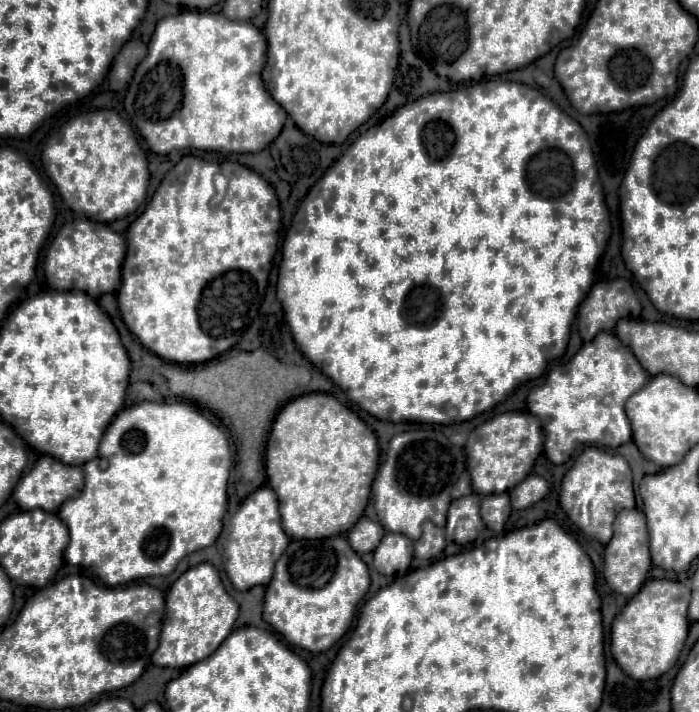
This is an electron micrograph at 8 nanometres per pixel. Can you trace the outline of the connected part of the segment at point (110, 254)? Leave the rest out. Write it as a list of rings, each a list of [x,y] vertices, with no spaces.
[[[77,218],[65,224],[53,238],[45,254],[45,278],[58,291],[81,290],[93,298],[115,292],[121,284],[121,271],[126,256],[126,241],[108,224]]]

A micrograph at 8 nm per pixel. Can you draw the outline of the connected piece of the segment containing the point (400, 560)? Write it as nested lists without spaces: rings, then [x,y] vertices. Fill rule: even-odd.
[[[387,532],[373,554],[373,566],[379,574],[393,576],[407,572],[413,558],[413,540],[403,534]]]

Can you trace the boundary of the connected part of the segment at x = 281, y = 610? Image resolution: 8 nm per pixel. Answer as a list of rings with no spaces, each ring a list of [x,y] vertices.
[[[331,536],[323,540],[291,540],[285,554],[277,560],[273,580],[265,590],[263,620],[269,622],[289,644],[309,652],[325,652],[347,632],[357,604],[369,590],[369,570],[359,554],[349,546],[345,536]]]

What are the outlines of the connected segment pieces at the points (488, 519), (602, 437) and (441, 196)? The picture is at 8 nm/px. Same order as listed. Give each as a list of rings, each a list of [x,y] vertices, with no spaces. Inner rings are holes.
[[[508,493],[485,496],[481,500],[481,518],[485,526],[493,532],[502,532],[511,512]]]
[[[599,332],[591,342],[565,364],[555,366],[547,374],[547,382],[527,396],[527,408],[535,414],[545,430],[545,454],[553,464],[569,460],[579,444],[597,444],[617,448],[631,440],[631,426],[623,410],[625,400],[645,386],[649,376],[623,346],[613,332]]]
[[[498,77],[479,82],[473,85],[459,84],[459,88],[450,92],[437,92],[429,94],[425,98],[419,98],[409,104],[409,106],[399,106],[387,120],[383,120],[381,124],[369,128],[365,134],[361,134],[347,150],[345,154],[325,172],[325,176],[317,182],[317,186],[313,186],[313,190],[309,190],[309,194],[305,196],[303,204],[299,206],[299,210],[295,212],[289,232],[285,236],[283,242],[283,250],[281,250],[281,266],[279,266],[279,280],[277,280],[277,298],[283,306],[285,312],[285,320],[291,328],[291,334],[297,342],[297,346],[301,348],[301,352],[325,374],[329,376],[337,386],[341,386],[347,394],[347,398],[351,402],[355,402],[359,408],[367,410],[371,416],[379,418],[379,420],[387,420],[391,422],[425,422],[425,424],[457,424],[457,422],[465,422],[475,418],[477,414],[493,408],[495,404],[503,402],[507,398],[509,392],[513,392],[519,384],[539,378],[545,372],[545,366],[549,360],[561,356],[567,348],[569,342],[569,326],[575,318],[575,312],[581,304],[581,300],[585,298],[585,294],[589,292],[589,288],[595,283],[596,276],[602,274],[599,270],[599,261],[605,252],[605,246],[611,236],[611,224],[609,224],[609,212],[603,200],[603,188],[599,188],[599,178],[597,178],[597,168],[595,168],[595,158],[591,152],[591,144],[589,138],[583,134],[581,126],[577,120],[573,120],[569,114],[565,114],[553,100],[549,100],[547,96],[543,96],[537,88],[529,88],[529,86],[513,82],[503,81]]]

